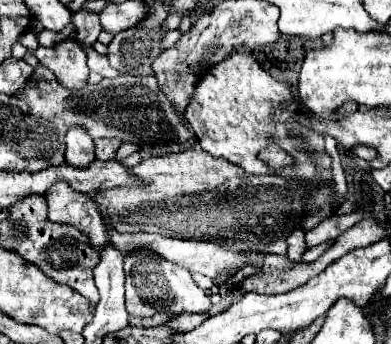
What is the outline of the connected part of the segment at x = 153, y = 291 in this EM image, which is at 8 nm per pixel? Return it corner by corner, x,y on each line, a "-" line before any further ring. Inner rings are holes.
135,249
125,255
125,299
127,311
135,317
151,317
157,311
201,313
209,309
209,297
199,289
185,267
163,259
151,249

